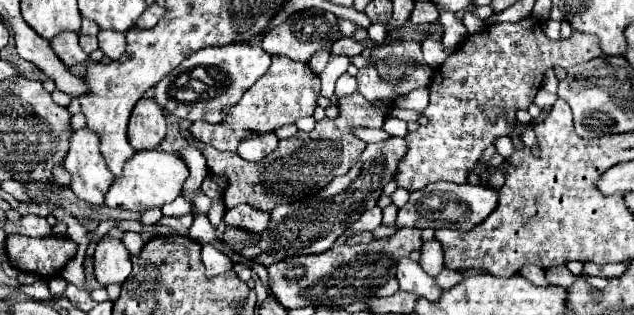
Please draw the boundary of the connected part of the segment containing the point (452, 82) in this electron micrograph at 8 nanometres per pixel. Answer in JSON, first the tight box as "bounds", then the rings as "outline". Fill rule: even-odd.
{"bounds":[395,16,601,192],"outline":[[[527,16],[519,22],[497,22],[489,28],[481,30],[479,34],[473,34],[465,40],[465,46],[455,50],[449,56],[449,62],[445,62],[441,68],[435,70],[433,84],[429,88],[429,106],[423,110],[423,114],[429,118],[427,126],[419,126],[417,130],[407,132],[405,140],[409,144],[407,154],[403,156],[401,164],[397,166],[395,182],[399,188],[405,188],[407,192],[415,192],[425,188],[431,182],[447,180],[455,184],[467,184],[467,176],[479,162],[481,154],[487,146],[491,146],[501,136],[511,136],[513,128],[517,124],[517,110],[529,110],[533,104],[533,98],[543,82],[543,74],[553,68],[573,68],[577,64],[589,62],[597,56],[601,56],[601,48],[597,44],[597,38],[591,34],[573,32],[571,38],[563,42],[553,42],[545,36],[543,26],[539,20]]]}

